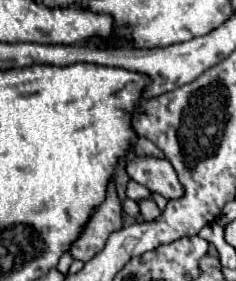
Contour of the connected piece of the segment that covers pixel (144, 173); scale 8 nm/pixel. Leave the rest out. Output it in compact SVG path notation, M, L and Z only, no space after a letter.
M134 158L126 170L132 180L146 186L150 192L162 194L166 200L178 200L184 196L184 186L180 184L176 170L172 170L168 160Z

